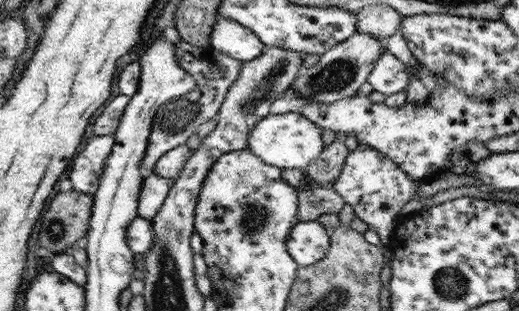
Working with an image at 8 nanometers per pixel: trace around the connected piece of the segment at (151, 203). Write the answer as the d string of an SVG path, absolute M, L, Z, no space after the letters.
M147 172L140 189L139 217L152 221L163 208L171 187L170 179Z

